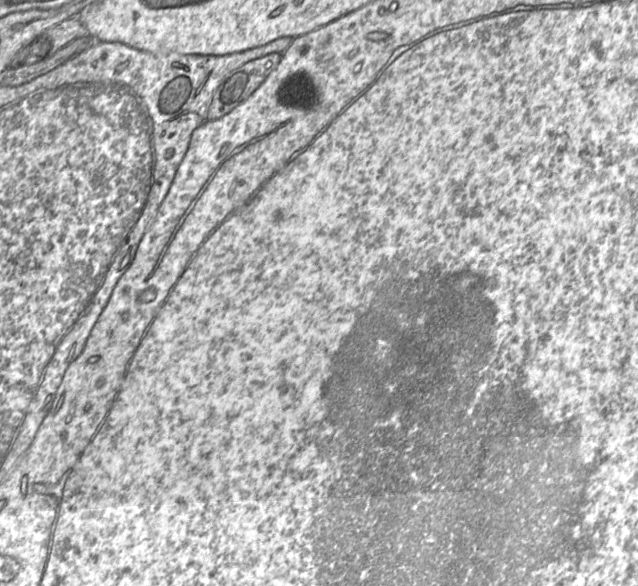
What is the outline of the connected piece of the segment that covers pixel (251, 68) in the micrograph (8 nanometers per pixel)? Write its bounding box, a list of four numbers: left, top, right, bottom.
[207,53,282,120]

